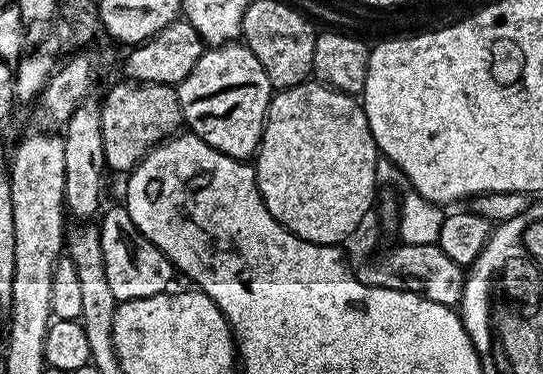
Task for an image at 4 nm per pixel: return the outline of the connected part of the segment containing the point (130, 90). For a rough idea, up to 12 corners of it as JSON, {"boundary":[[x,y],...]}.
{"boundary":[[175,86],[106,93],[107,170],[129,174],[183,128]]}

